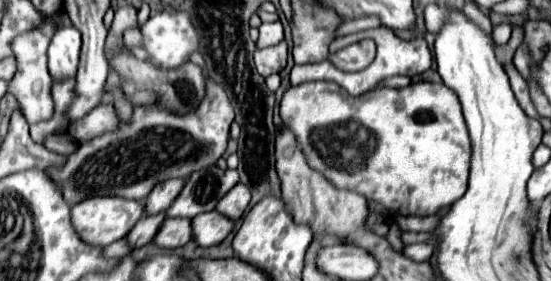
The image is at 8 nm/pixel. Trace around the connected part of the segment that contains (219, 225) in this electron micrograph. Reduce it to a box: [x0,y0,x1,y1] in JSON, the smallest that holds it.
[192,210,234,248]

